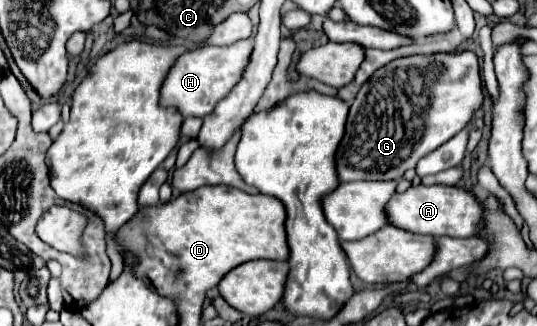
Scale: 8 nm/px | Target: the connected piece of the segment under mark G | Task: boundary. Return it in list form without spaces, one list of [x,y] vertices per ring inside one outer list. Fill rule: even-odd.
[[[462,51],[462,53],[454,53],[454,55],[444,55],[444,53],[436,53],[436,55],[412,55],[412,57],[404,57],[404,59],[396,59],[384,67],[380,67],[378,71],[374,71],[374,75],[360,87],[358,95],[352,101],[352,107],[348,111],[348,119],[346,119],[346,131],[344,137],[340,141],[340,151],[336,151],[336,173],[340,181],[398,181],[402,179],[406,169],[416,167],[418,159],[422,159],[424,155],[432,153],[434,149],[438,149],[442,143],[446,143],[448,139],[452,139],[460,129],[464,129],[468,125],[468,121],[472,119],[472,115],[480,109],[482,105],[482,83],[480,83],[480,67],[478,67],[478,57],[470,51]]]

